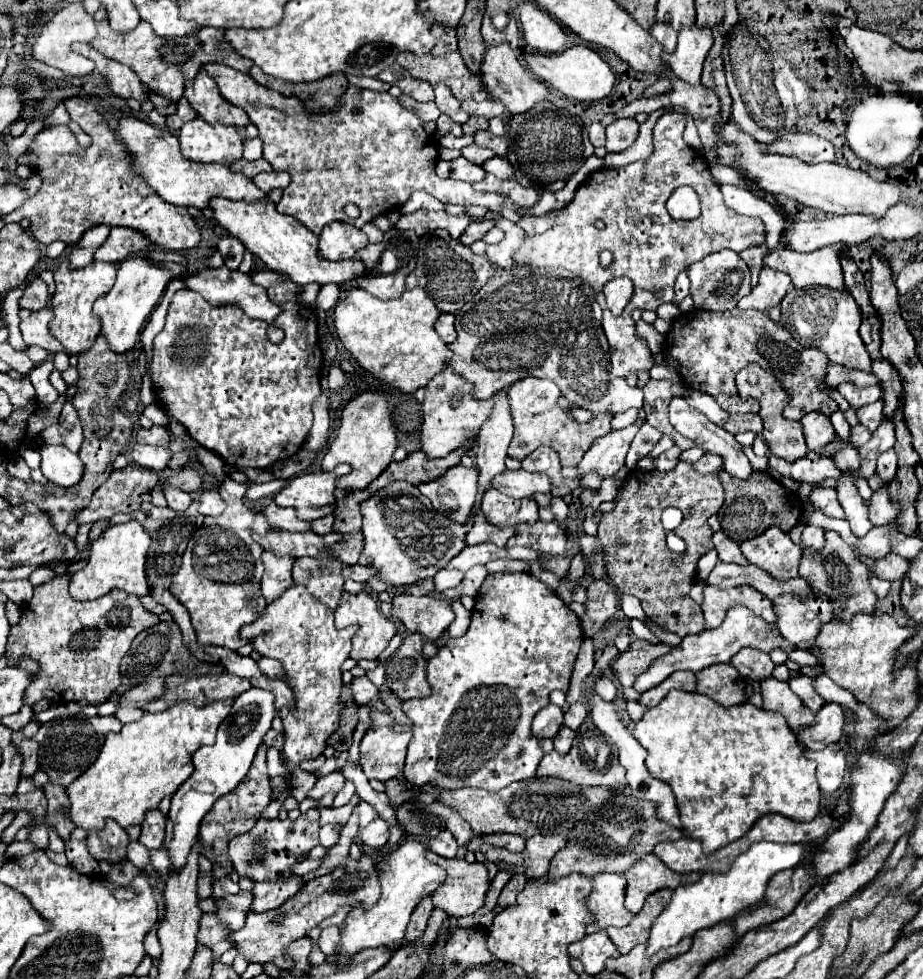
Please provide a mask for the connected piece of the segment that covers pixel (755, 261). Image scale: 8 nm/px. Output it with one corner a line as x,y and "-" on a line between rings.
761,243
761,245
753,245
753,247
749,247
747,251
743,251
741,253
741,257
747,261
747,265
749,265
749,269
751,269
751,283
753,283
753,287
755,287
755,283
757,283
757,277
759,277
759,271
763,269
763,257
769,253
769,249
767,249
767,245
765,243

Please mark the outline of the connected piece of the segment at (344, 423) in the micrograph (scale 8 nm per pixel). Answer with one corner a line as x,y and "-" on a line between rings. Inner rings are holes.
365,391
357,399
349,401
341,411
339,433
333,443
329,443
327,453
321,461
323,471
333,471
339,463
349,463
351,472
339,477
336,487
340,489
365,489
375,477
379,477
391,463
393,451
397,449
397,437
391,425
391,407
385,393

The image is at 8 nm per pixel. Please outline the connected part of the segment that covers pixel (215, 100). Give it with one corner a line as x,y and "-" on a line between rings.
199,71
195,81
185,83
185,99
189,101
191,109
209,125
221,123
233,127
247,127
251,123
241,107
235,107
221,97
215,81
205,75
205,71

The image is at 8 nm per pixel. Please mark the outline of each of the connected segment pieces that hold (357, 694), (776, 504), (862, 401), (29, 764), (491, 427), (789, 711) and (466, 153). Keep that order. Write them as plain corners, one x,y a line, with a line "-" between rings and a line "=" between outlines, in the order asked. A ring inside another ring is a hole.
355,677
351,683
351,691
353,691
353,703
371,705
379,711
385,711
385,705
377,697
379,689
369,681
369,677
=
753,473
751,479
753,479
753,483
741,483
731,477
721,477
721,481
725,485
725,495
733,495
733,497
725,497
725,505
717,513
723,533
729,535
737,543
753,539
773,525
783,529
785,533
789,533
799,523
797,521
797,501
801,507
803,505
801,497
797,497
797,493
793,493
787,487
783,487
781,483
777,483
769,473
=
841,383
839,387
839,393
847,399
847,403
853,407
853,409
859,409
867,403
873,403
881,397
881,389
875,389
875,387
857,387
853,383
=
15,731
11,735
11,741
13,745
19,749
21,757
23,757
23,769
21,769
21,777
33,777
39,769
37,765
37,751
39,751
39,745
33,741
33,739
27,739
23,735
23,731
=
507,389
501,393
495,393
493,397
493,411
485,425
481,425
479,443
475,449
475,463
479,467
479,497
487,491
487,485
491,479
505,471
505,457
507,447
513,437
513,417
509,409
=
765,677
761,681
761,689
763,689
763,709
781,713
787,719
793,733
799,733
809,723
813,723
815,713
799,701
799,697
789,689
787,681
=
477,145
463,147
463,149
461,149
461,155
463,155
465,159
469,159
471,163
475,163
475,165
481,165
483,161
495,157
495,153
493,153
491,149
481,149
481,147
477,147

